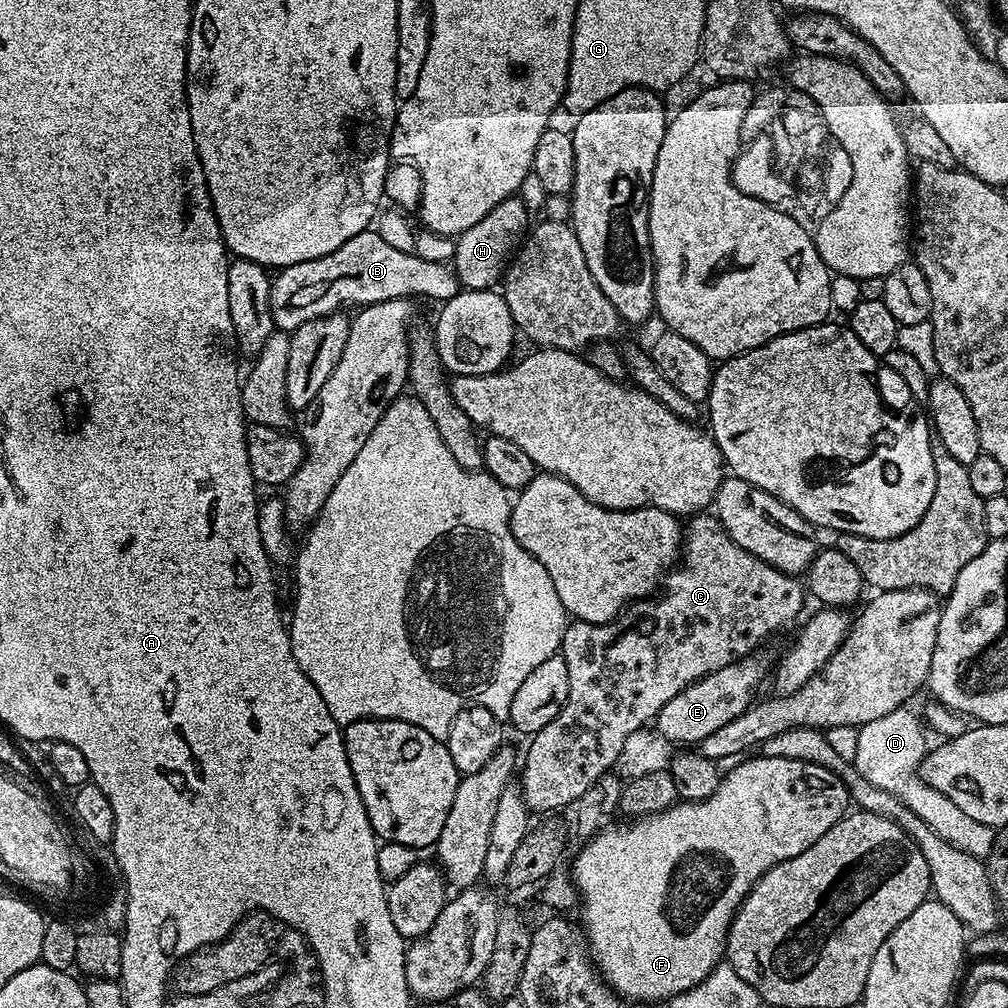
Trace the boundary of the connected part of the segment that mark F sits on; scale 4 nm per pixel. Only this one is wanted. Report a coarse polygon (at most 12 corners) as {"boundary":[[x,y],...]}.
{"boundary":[[806,761],[609,823],[571,861],[592,963],[667,1002],[748,891],[844,819]]}

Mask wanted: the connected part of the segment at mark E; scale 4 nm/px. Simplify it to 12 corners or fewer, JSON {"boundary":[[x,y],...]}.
{"boundary":[[753,654],[687,684],[655,731],[672,746],[704,739],[751,707],[770,676]]}

